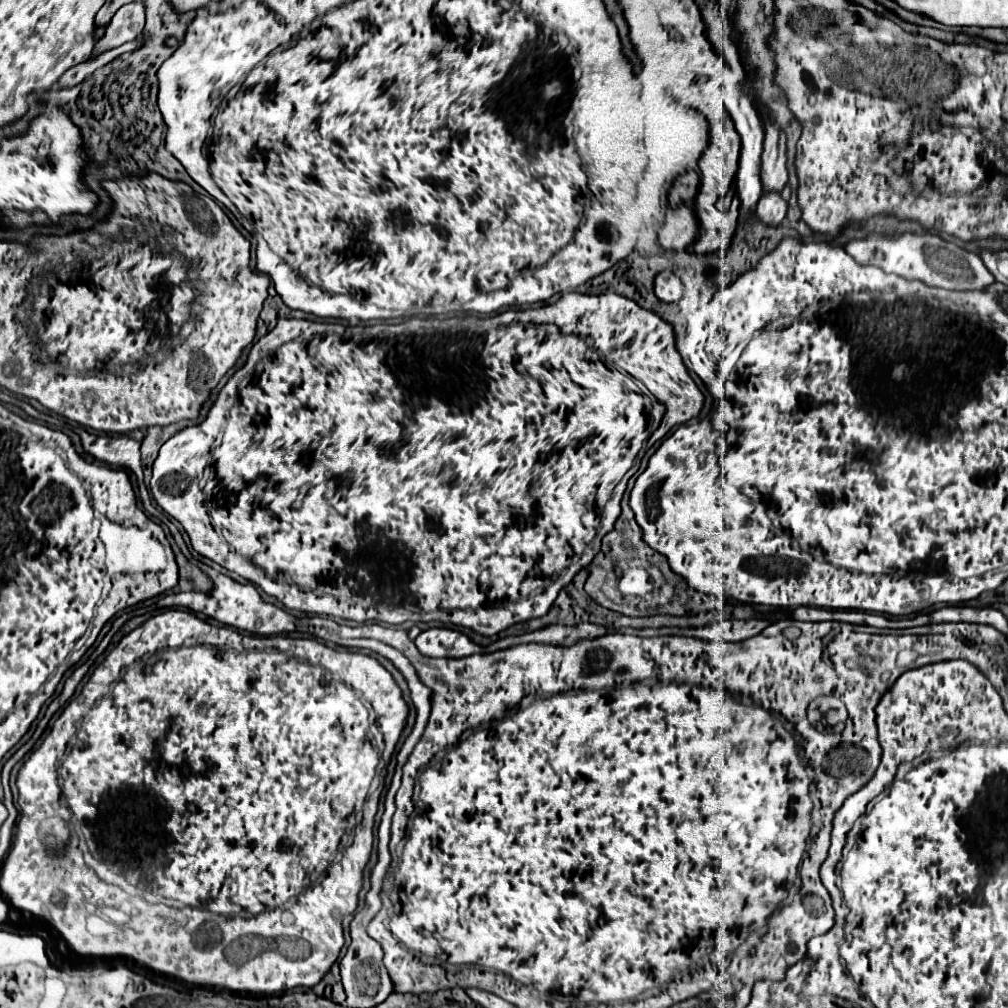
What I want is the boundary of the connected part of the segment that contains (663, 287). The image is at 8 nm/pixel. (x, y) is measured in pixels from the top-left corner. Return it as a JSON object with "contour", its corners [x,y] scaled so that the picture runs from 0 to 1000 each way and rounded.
{"contour":[[[658,269],[650,275],[650,293],[658,299],[658,301],[670,301],[676,297],[678,293],[678,281],[676,277],[666,271],[666,269]]]}

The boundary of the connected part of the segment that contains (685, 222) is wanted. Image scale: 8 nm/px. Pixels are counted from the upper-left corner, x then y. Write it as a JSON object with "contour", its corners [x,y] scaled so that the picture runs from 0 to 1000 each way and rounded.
{"contour":[[[688,205],[664,207],[660,221],[652,229],[652,243],[658,247],[678,249],[691,235],[691,221],[688,221]]]}

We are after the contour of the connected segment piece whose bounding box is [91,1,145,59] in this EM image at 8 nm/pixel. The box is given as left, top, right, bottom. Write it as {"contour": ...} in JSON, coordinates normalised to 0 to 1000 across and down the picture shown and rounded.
{"contour":[[[140,1],[136,3],[128,3],[124,7],[120,7],[114,17],[110,19],[108,27],[104,29],[104,35],[94,43],[90,59],[94,59],[96,55],[134,39],[138,33],[142,33],[144,27],[144,7]]]}

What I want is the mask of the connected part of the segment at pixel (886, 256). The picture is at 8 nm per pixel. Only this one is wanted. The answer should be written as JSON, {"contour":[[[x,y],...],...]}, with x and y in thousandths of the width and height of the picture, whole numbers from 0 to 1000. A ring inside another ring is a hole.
{"contour":[[[898,231],[888,237],[864,233],[858,239],[844,239],[838,249],[854,263],[868,263],[878,271],[888,271],[902,279],[916,279],[922,285],[934,285],[941,289],[975,289],[987,279],[971,253],[949,245],[947,241],[938,241],[934,235],[922,231]]]}

